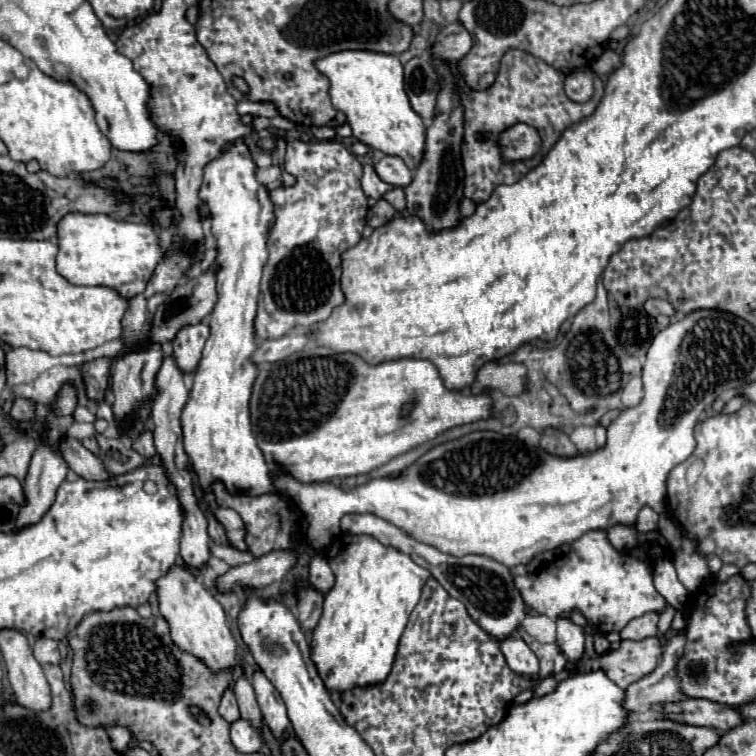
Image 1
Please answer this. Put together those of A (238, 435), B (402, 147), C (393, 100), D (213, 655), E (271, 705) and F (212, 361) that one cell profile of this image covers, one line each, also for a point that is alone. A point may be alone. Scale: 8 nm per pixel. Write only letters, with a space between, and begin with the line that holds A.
A F
B C
D
E

